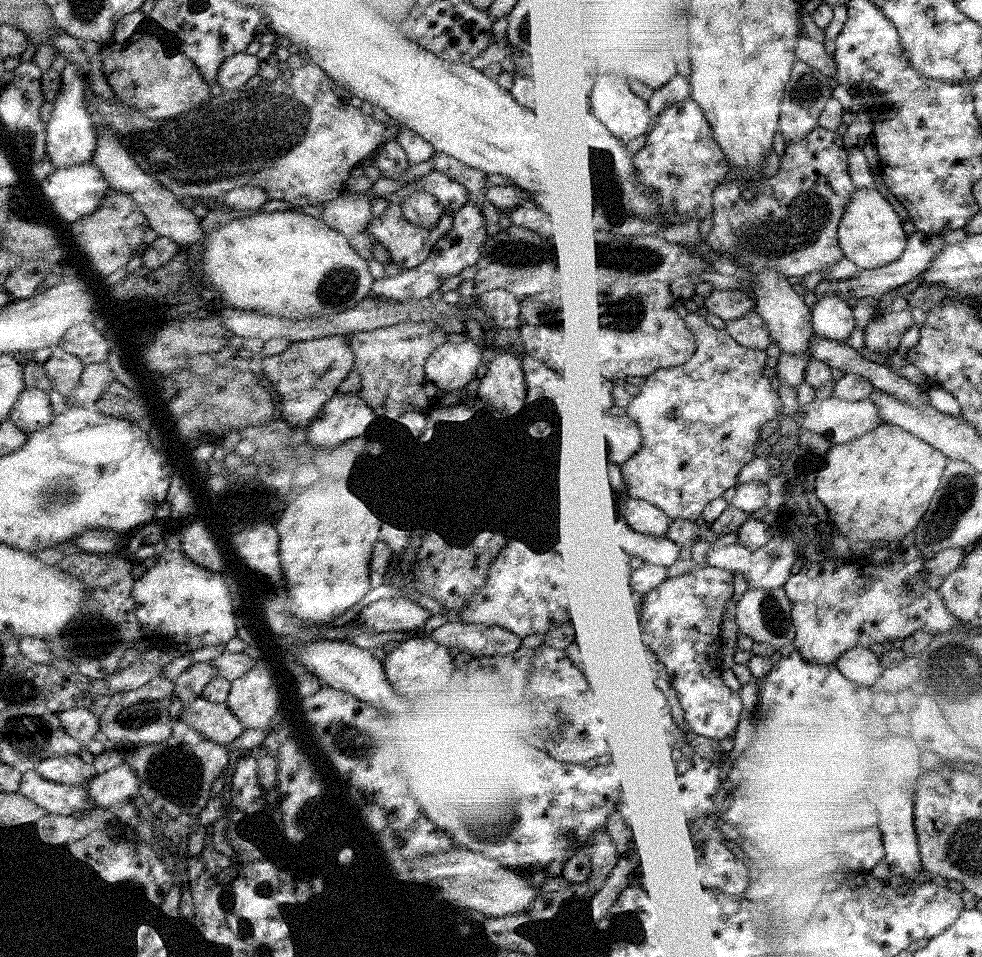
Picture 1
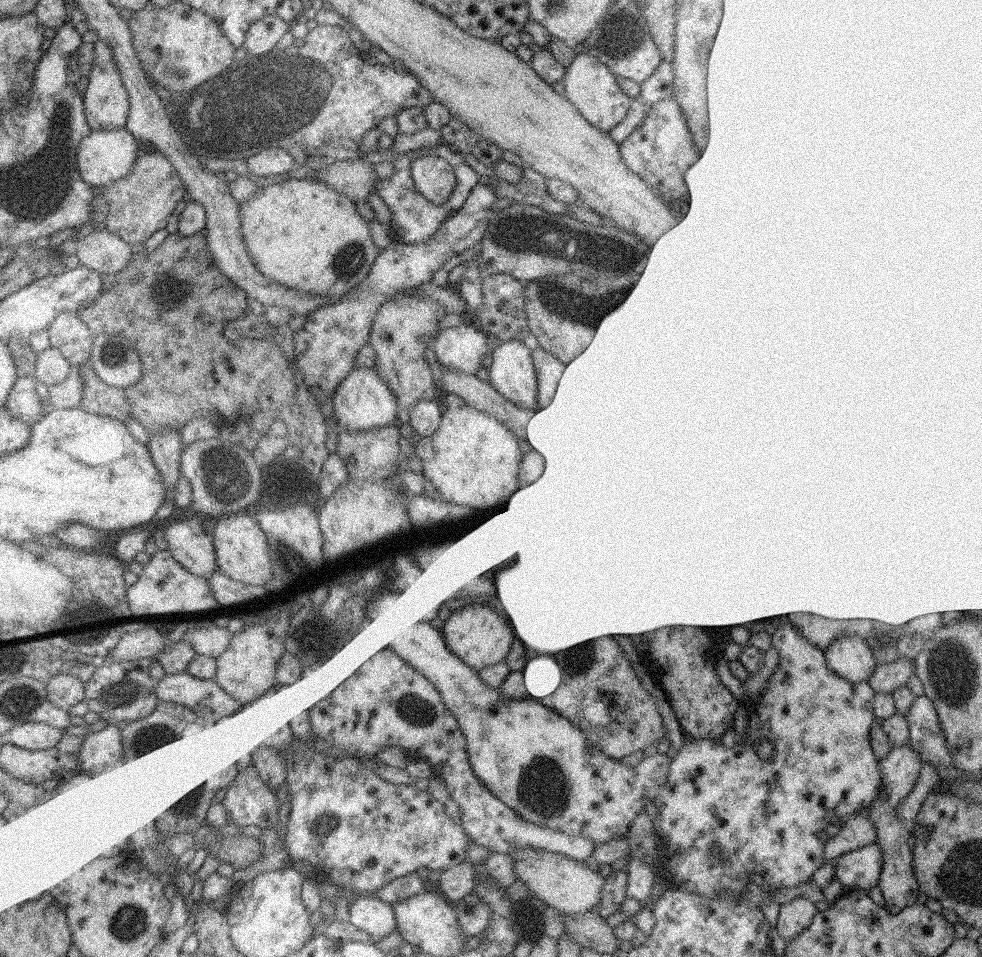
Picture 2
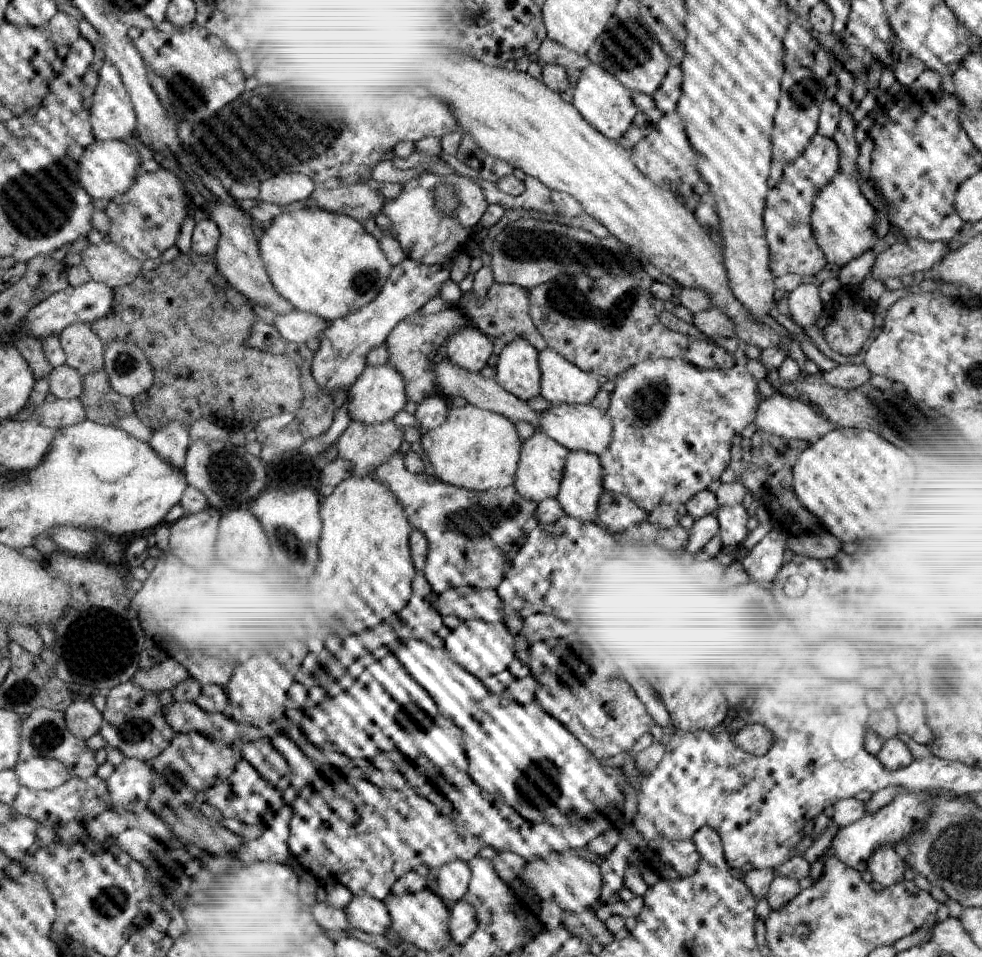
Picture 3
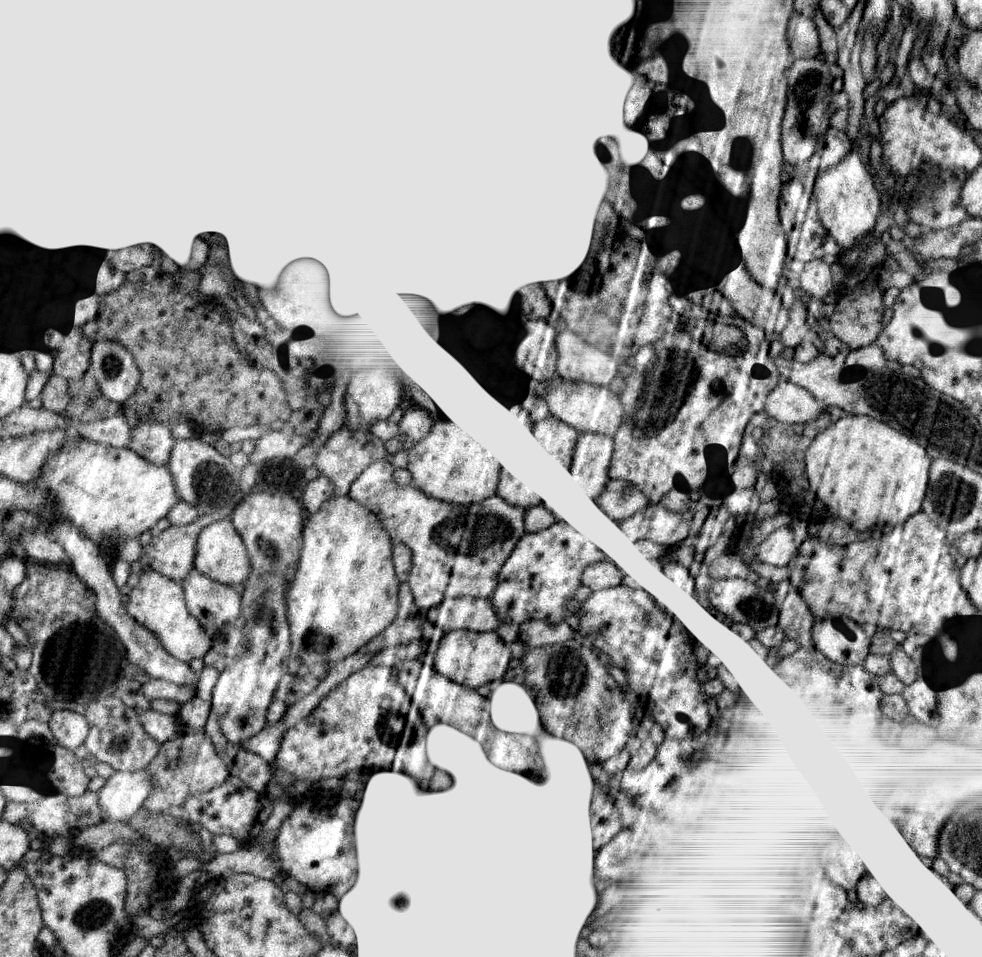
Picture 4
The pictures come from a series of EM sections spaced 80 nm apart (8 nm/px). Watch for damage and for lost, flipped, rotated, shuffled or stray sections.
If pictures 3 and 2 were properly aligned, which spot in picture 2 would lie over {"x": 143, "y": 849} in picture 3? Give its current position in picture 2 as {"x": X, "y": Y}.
{"x": 155, "y": 863}

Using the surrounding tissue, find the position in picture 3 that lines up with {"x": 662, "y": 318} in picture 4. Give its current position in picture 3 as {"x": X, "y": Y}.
{"x": 643, "y": 336}

